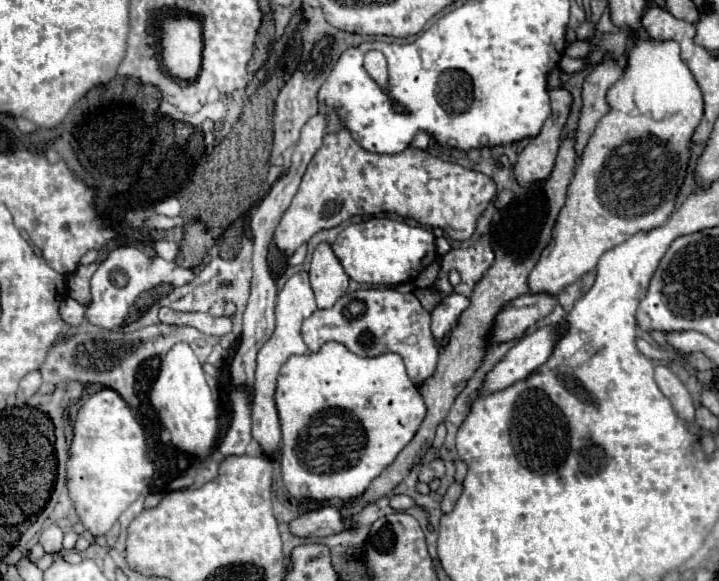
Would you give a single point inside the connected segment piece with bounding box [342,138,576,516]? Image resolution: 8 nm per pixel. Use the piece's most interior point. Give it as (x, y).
(520, 235)

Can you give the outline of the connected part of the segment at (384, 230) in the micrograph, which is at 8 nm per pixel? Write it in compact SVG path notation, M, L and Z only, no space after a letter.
M366 218L344 228L332 244L344 272L354 282L364 284L404 284L412 282L422 268L436 260L434 234L423 226L408 226L390 218Z

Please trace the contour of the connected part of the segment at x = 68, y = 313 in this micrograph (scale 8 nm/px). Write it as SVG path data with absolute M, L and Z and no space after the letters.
M68 298L60 304L60 316L68 326L80 326L84 320L84 312L86 312L84 306L72 298Z

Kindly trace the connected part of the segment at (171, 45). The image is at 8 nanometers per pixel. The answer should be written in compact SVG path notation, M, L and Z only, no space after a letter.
M166 14L160 23L158 33L162 68L180 82L196 80L204 50L202 24L198 16Z

